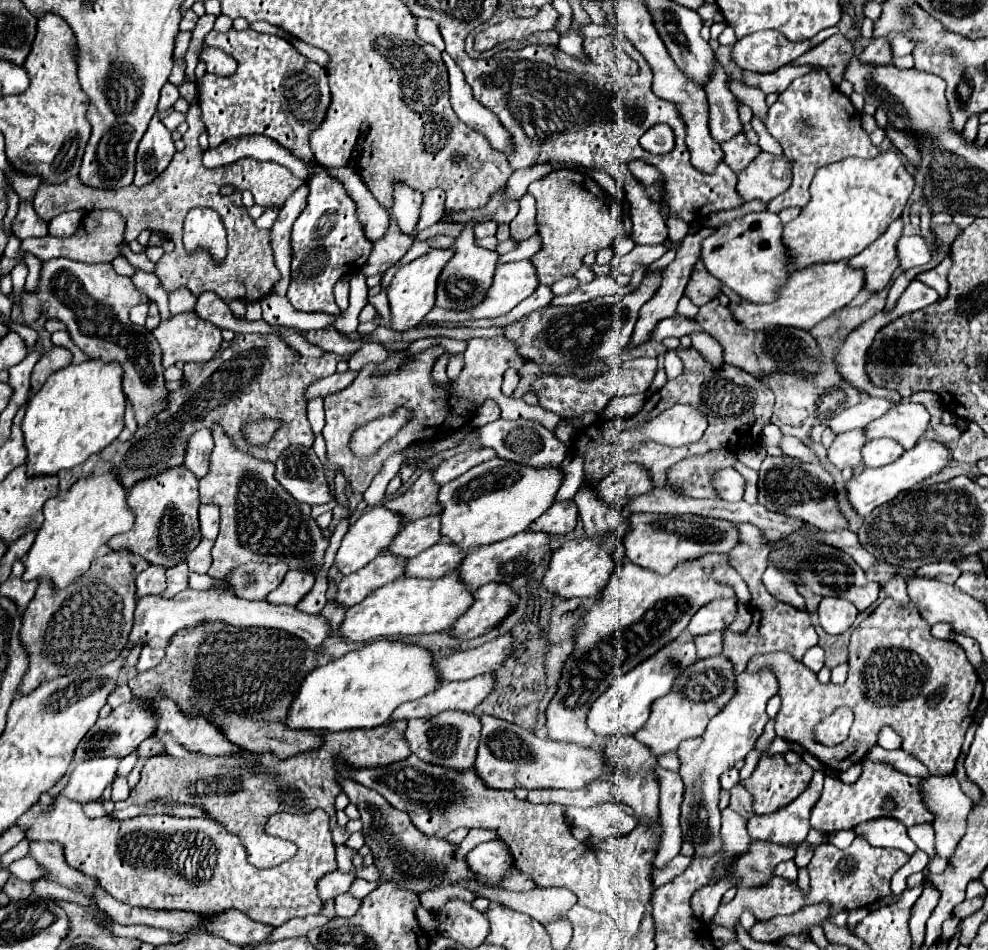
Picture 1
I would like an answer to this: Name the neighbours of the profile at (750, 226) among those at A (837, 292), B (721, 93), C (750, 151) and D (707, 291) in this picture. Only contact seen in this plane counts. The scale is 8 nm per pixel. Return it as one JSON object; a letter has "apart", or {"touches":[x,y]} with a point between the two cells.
{"A":{"touches":[769,301]},"B":"apart","C":"apart","D":{"touches":[709,272]}}

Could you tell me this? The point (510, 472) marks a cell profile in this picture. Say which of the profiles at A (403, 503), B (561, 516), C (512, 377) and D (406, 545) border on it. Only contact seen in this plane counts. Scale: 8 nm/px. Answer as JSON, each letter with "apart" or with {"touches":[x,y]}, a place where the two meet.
{"A":{"touches":[436,500]},"B":{"touches":[540,516]},"C":"apart","D":{"touches":[439,526]}}

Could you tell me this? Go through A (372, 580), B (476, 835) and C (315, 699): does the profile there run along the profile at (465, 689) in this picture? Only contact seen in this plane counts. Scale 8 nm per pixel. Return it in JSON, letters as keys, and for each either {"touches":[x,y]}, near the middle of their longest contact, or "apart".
{"A":"apart","B":"apart","C":{"touches":[412,700]}}

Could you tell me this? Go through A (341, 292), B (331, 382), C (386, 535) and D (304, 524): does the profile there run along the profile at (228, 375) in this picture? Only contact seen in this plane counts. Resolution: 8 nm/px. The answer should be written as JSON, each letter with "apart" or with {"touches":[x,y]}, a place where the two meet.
{"A":"apart","B":{"touches":[315,381]},"C":"apart","D":{"touches":[225,434]}}

